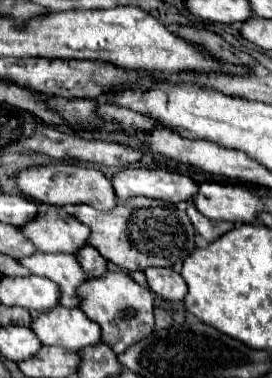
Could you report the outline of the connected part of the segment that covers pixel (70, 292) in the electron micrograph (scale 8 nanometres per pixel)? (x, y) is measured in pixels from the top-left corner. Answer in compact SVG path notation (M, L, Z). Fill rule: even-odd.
M34 252L34 256L26 256L26 260L18 260L18 262L26 266L32 274L44 276L60 286L60 292L62 292L60 306L66 306L66 308L78 306L76 288L86 280L86 274L72 254Z

